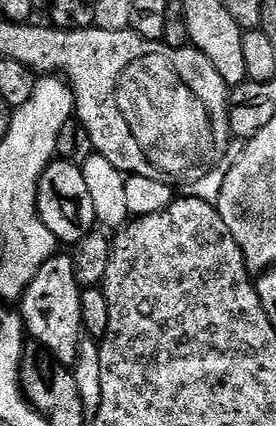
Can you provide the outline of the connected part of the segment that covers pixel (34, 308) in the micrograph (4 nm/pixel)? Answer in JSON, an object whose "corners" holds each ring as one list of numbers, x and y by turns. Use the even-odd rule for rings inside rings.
{"corners":[[58,252,39,268,39,272,31,280,25,295,19,300,21,318,29,329,34,343,50,350,53,357,63,365,76,367,77,353,81,350,81,292,75,280,75,268,72,257,67,253]]}

